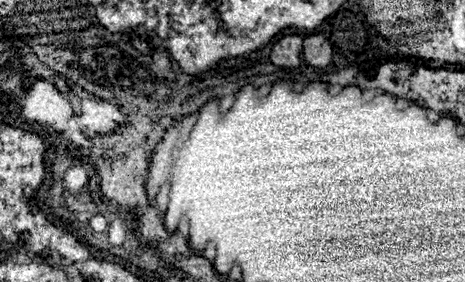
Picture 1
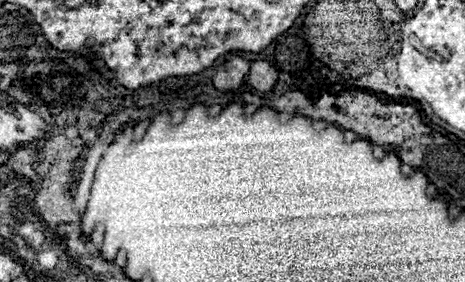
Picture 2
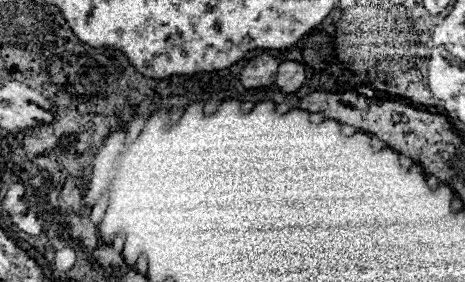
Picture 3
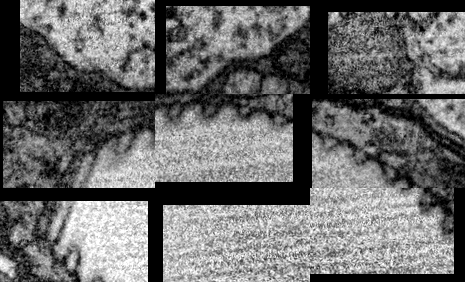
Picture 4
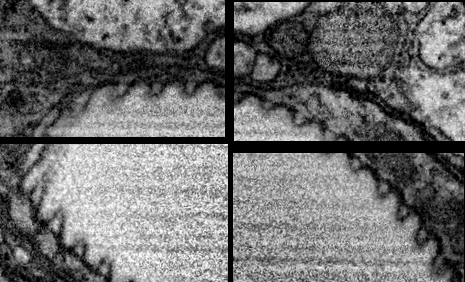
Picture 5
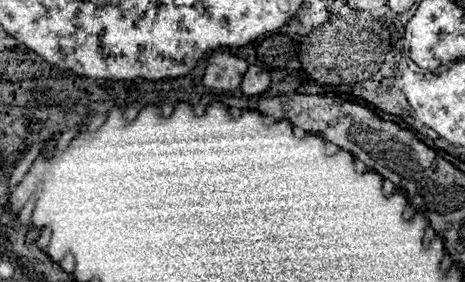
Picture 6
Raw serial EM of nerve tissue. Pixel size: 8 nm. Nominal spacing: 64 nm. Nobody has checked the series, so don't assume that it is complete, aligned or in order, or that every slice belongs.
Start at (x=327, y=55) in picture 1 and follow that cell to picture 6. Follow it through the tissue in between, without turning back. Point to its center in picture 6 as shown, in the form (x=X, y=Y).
(x=257, y=82)

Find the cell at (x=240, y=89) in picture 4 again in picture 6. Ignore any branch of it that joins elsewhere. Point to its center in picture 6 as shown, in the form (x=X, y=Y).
(x=225, y=72)

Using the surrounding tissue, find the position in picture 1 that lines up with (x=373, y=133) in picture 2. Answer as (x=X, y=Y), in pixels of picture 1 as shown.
(x=430, y=101)

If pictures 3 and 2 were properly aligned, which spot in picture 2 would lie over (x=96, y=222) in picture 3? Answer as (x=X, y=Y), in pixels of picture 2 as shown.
(x=74, y=229)

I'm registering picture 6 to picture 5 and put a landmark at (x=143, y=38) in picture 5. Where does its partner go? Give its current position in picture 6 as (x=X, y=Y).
(x=142, y=67)

